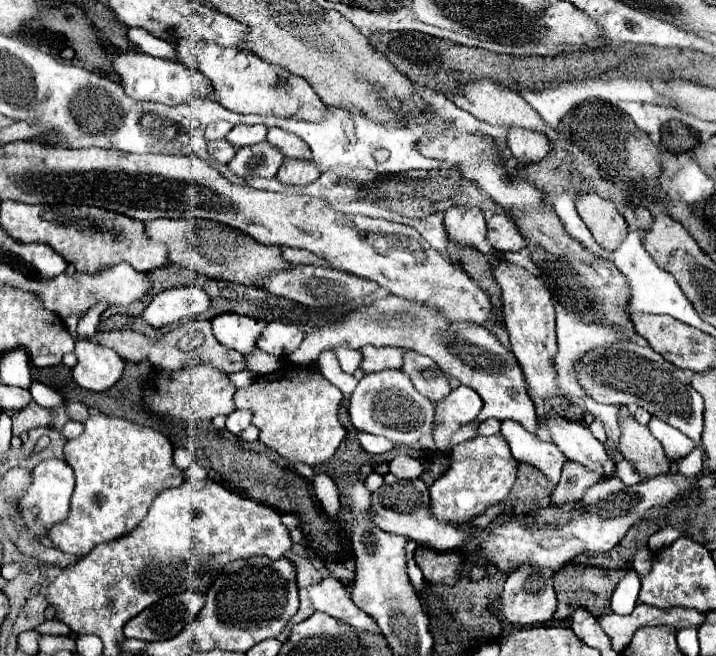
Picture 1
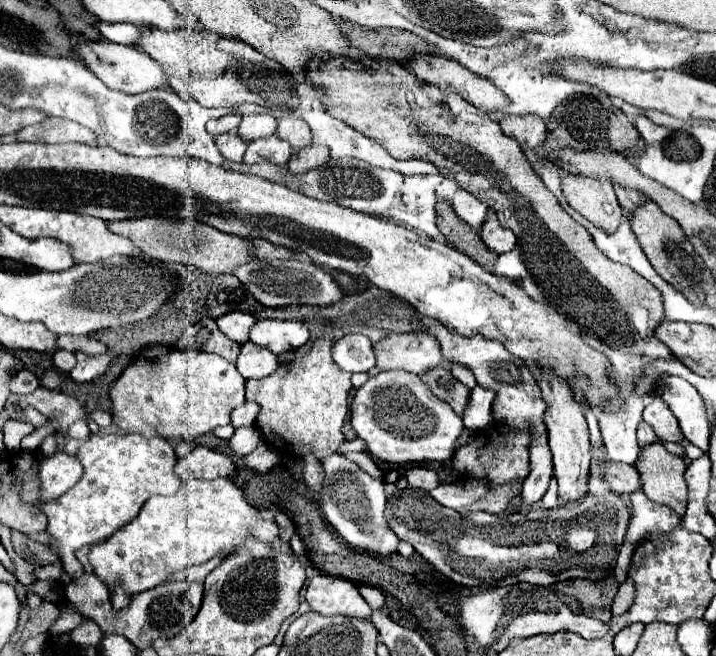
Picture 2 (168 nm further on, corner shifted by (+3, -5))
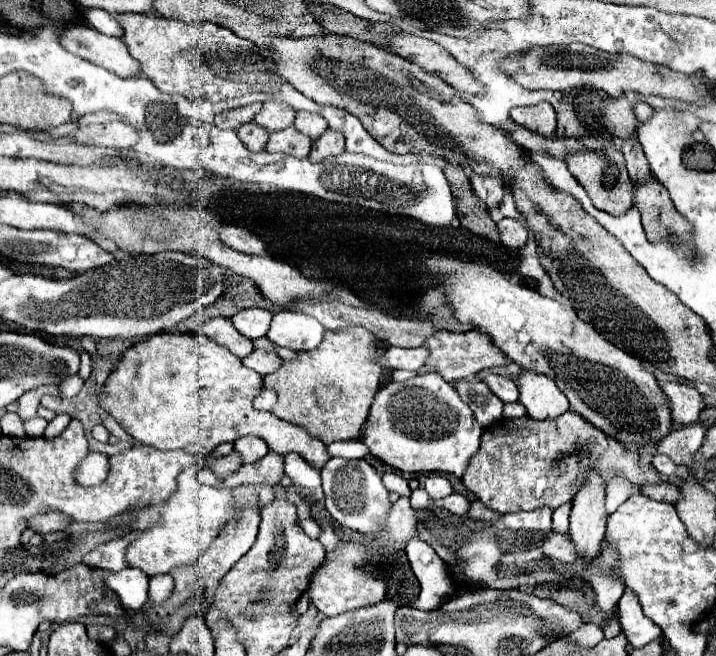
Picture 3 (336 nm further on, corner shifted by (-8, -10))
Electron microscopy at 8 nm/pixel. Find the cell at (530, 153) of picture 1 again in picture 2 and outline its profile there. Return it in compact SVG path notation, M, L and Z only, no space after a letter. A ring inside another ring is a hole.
M509 115L509 117L503 117L499 125L509 137L513 137L521 145L523 151L537 149L545 141L545 135L547 135L545 123L533 115L525 115L525 117Z

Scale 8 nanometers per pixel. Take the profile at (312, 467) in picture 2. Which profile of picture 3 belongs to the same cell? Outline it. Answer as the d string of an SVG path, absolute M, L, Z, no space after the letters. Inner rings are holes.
M162 332L148 336L132 344L116 364L116 370L110 372L100 392L100 406L116 418L116 422L142 444L154 446L158 450L184 450L198 456L208 456L218 444L234 442L240 436L258 436L270 450L276 454L296 452L306 458L316 468L322 468L328 462L326 446L318 438L310 436L300 426L276 418L272 412L258 412L252 406L254 396L262 388L262 378L254 370L248 370L240 358L236 358L228 348L216 344L206 334L180 334L180 332Z

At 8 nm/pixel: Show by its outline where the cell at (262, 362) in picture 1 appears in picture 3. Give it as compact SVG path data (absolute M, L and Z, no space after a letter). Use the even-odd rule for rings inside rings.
M254 350L246 358L242 358L242 364L256 370L260 376L268 376L268 374L276 372L280 368L280 362L282 362L282 358L268 350Z

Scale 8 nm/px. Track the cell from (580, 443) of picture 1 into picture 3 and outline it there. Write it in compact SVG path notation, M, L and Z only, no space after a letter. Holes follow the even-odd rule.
M660 484L660 486L644 486L644 492L648 498L654 498L658 502L670 502L676 504L680 500L680 490L674 484Z

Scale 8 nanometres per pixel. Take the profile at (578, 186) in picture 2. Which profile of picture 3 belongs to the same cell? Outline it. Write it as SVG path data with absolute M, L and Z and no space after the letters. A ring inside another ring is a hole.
M608 144L600 150L586 148L582 152L574 152L566 158L566 164L568 164L568 170L572 172L572 176L584 186L584 190L588 192L588 196L596 208L606 210L612 216L622 216L634 204L634 184L628 176L624 156L612 144Z

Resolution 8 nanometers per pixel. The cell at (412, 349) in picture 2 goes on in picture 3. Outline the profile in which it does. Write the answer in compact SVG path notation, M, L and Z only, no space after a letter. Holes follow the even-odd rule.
M472 330L472 332L438 332L432 338L426 340L426 346L430 348L430 358L426 362L426 366L436 368L436 372L446 380L446 382L458 382L464 380L468 376L474 376L486 368L498 368L498 366L506 366L508 358L502 354L502 350L492 342L492 338L480 330Z

